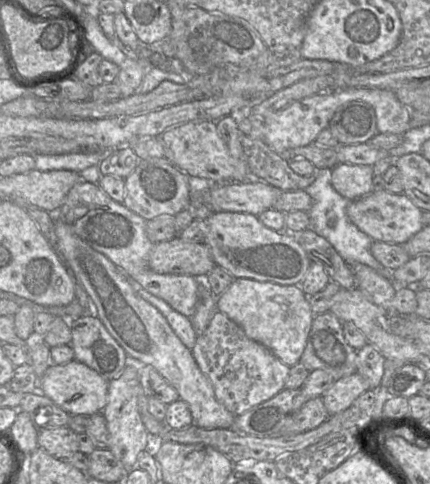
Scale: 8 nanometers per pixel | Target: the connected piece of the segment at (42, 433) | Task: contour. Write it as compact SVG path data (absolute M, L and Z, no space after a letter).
M68 426L39 430L37 442L39 448L60 460L78 451L77 433Z

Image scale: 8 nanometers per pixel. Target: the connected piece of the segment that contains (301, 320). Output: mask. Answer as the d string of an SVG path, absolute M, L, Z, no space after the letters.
M246 278L234 279L230 286L216 297L216 308L237 324L249 339L265 346L287 366L291 367L300 361L314 318L308 296L300 285L280 285Z

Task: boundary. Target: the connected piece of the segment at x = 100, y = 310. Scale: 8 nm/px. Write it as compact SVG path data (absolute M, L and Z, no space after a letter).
M56 218L55 235L57 240L56 252L92 299L99 320L127 355L143 364L153 366L174 387L180 399L188 404L193 425L205 429L231 428L235 415L216 399L214 387L209 378L198 367L192 351L176 336L166 318L158 309L138 294L135 282L105 255L94 250L87 242L77 236L67 224Z

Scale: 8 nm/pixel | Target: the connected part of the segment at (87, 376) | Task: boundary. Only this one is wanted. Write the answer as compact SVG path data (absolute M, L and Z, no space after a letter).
M74 359L65 364L51 365L39 379L39 392L70 415L91 416L101 413L106 406L108 384L109 381L95 370Z

